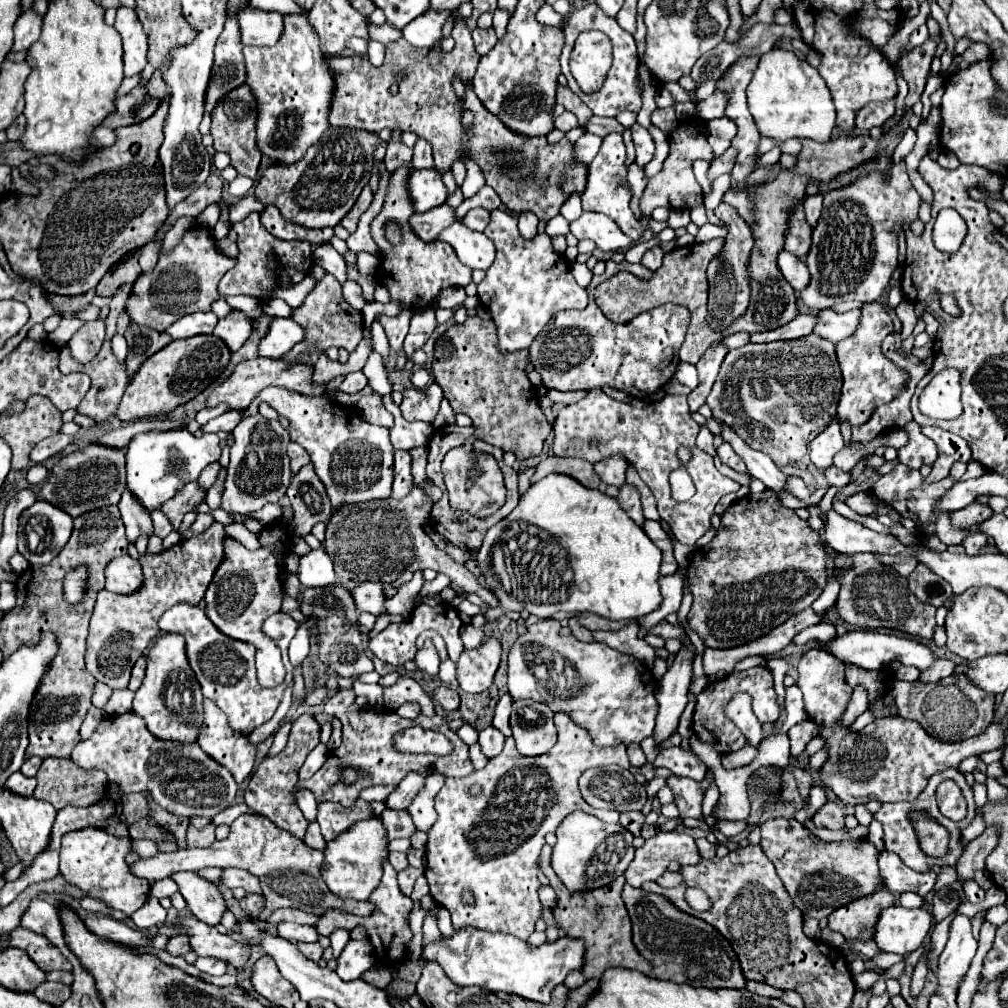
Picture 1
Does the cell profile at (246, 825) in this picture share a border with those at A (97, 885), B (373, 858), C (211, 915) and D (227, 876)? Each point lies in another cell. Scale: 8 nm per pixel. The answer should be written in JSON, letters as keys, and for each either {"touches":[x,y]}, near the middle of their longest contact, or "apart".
{"A":{"touches":[136,875]},"B":{"touches":[329,888]},"C":{"touches":[184,871]},"D":{"touches":[249,873]}}

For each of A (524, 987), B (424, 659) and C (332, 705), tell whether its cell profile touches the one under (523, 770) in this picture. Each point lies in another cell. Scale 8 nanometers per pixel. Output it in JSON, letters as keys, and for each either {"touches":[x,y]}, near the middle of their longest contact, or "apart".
{"A":{"touches":[492,932]},"B":"apart","C":{"touches":[461,776]}}

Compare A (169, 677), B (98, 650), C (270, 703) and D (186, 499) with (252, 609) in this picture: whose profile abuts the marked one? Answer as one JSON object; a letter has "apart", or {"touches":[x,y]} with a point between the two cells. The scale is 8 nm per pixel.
{"A":"apart","B":{"touches":[218,567]},"C":{"touches":[255,647]},"D":"apart"}

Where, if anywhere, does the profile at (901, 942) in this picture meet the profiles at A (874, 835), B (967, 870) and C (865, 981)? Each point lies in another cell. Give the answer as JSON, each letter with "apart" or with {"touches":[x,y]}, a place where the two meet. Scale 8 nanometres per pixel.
{"A":"apart","B":"apart","C":"apart"}

